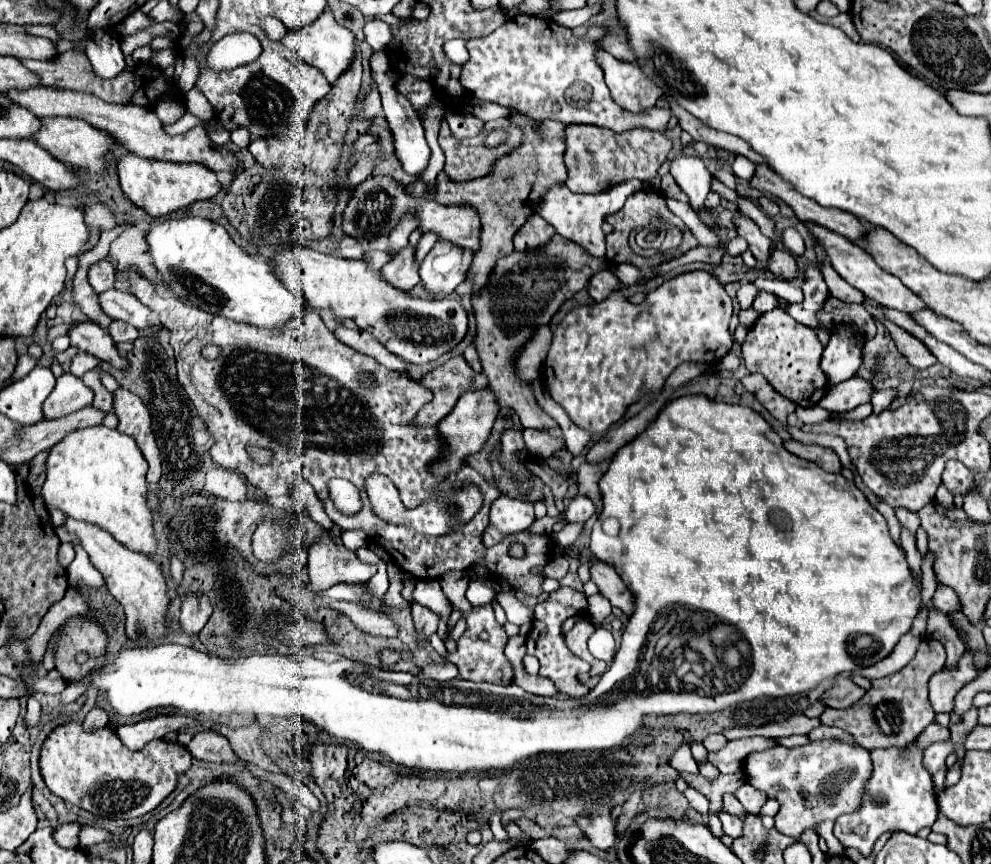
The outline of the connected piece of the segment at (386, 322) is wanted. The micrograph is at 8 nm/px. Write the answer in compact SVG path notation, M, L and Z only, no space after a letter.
M294 246L294 248L282 248L278 250L272 260L270 266L274 270L274 274L278 276L278 280L288 288L288 290L298 290L304 296L306 308L322 314L324 310L332 312L338 320L338 324L342 324L344 318L352 318L356 320L360 330L370 332L378 342L382 342L392 354L400 356L406 362L412 364L428 364L436 358L440 358L444 352L452 350L464 336L468 330L468 316L466 310L460 306L458 300L454 298L444 298L444 300L420 300L420 298L412 298L406 292L394 290L388 282L384 282L378 272L372 272L366 268L366 264L362 264L360 260L346 260L346 258L338 258L338 256L330 256L330 254L320 254L312 248L306 246Z

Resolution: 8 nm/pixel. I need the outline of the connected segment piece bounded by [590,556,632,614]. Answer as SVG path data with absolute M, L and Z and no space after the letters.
M590 556L590 580L598 586L600 594L610 600L612 606L622 608L624 614L632 612L632 594L626 584L620 580L614 568L598 562L594 556Z

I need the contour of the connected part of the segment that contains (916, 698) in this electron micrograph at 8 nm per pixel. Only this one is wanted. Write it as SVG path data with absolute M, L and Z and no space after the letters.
M922 640L918 646L916 656L904 666L900 672L874 680L872 688L868 690L868 696L860 700L860 704L854 704L848 710L836 710L828 708L820 720L828 726L838 726L846 732L850 732L858 746L866 750L876 748L904 748L912 744L928 724L934 722L934 708L928 700L928 680L944 668L944 646L938 640Z

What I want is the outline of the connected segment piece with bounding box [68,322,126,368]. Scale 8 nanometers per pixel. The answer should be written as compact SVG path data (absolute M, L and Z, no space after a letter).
M94 322L72 324L72 328L68 330L68 336L70 336L70 346L78 348L80 352L90 352L92 356L106 360L116 368L124 368L126 360L118 354L110 334L98 324Z

